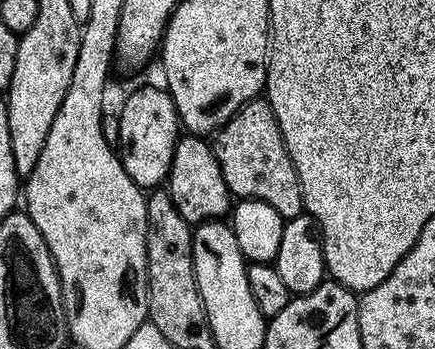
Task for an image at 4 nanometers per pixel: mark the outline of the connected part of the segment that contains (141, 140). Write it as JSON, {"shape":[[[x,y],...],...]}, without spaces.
{"shape":[[[142,87],[139,91],[132,92],[122,107],[122,120],[118,123],[118,135],[126,142],[126,155],[124,151],[126,172],[128,177],[132,177],[134,184],[143,189],[154,189],[167,182],[174,146],[178,144],[180,138],[180,120],[178,111],[174,108],[174,99],[169,91],[158,87]]]}

